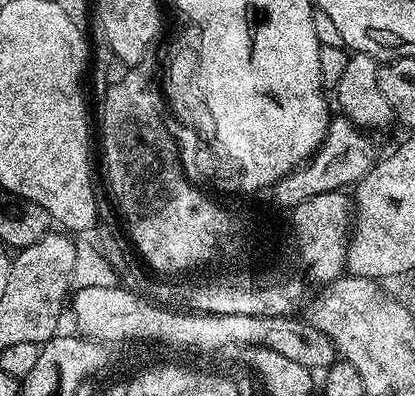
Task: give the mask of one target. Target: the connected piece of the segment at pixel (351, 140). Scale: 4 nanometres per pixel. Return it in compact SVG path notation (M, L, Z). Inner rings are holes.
M343 116L333 117L328 123L323 143L311 160L300 165L290 175L283 176L274 186L275 204L285 210L291 210L315 194L335 192L359 183L378 158L376 148L367 136L369 135L365 131Z

